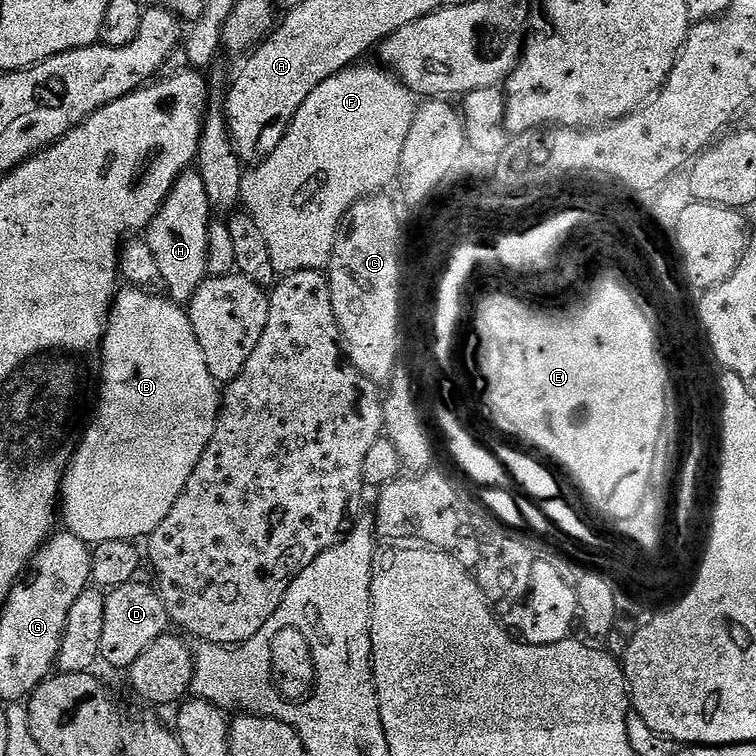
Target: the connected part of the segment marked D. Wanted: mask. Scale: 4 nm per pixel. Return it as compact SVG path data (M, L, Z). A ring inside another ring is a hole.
M133 582L113 588L104 598L100 660L112 668L126 670L134 662L138 662L138 658L142 658L142 654L150 650L152 643L170 628L168 611L159 591L151 583L140 583Z

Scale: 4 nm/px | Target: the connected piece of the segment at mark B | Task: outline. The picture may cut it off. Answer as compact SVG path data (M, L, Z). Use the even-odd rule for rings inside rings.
M131 286L125 289L117 291L104 330L100 405L60 484L63 527L89 546L111 540L136 542L139 536L152 535L178 502L178 494L210 446L222 403L221 389L206 366L206 354L198 346L187 311L167 295L152 296L156 294Z

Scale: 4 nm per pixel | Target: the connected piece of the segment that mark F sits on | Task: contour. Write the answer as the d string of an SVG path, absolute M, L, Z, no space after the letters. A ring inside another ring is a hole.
M353 66L345 68L343 72L334 74L330 78L326 78L326 82L319 84L310 94L310 98L306 98L306 102L302 102L300 109L296 111L296 117L288 125L288 132L282 138L280 145L265 160L261 160L259 164L249 167L244 173L240 199L243 207L248 207L245 208L247 215L252 217L252 221L256 223L258 230L262 232L262 238L270 250L273 269L277 273L287 274L289 272L300 272L304 268L315 268L317 270L327 269L330 258L332 257L332 251L334 250L336 231L342 222L342 218L350 210L350 206L354 206L359 200L366 199L367 196L383 193L385 191L384 187L387 184L395 185L397 183L400 175L402 146L406 146L406 134L410 134L410 126L416 117L418 100L409 88L404 87L391 72L385 70L383 67L360 67Z

